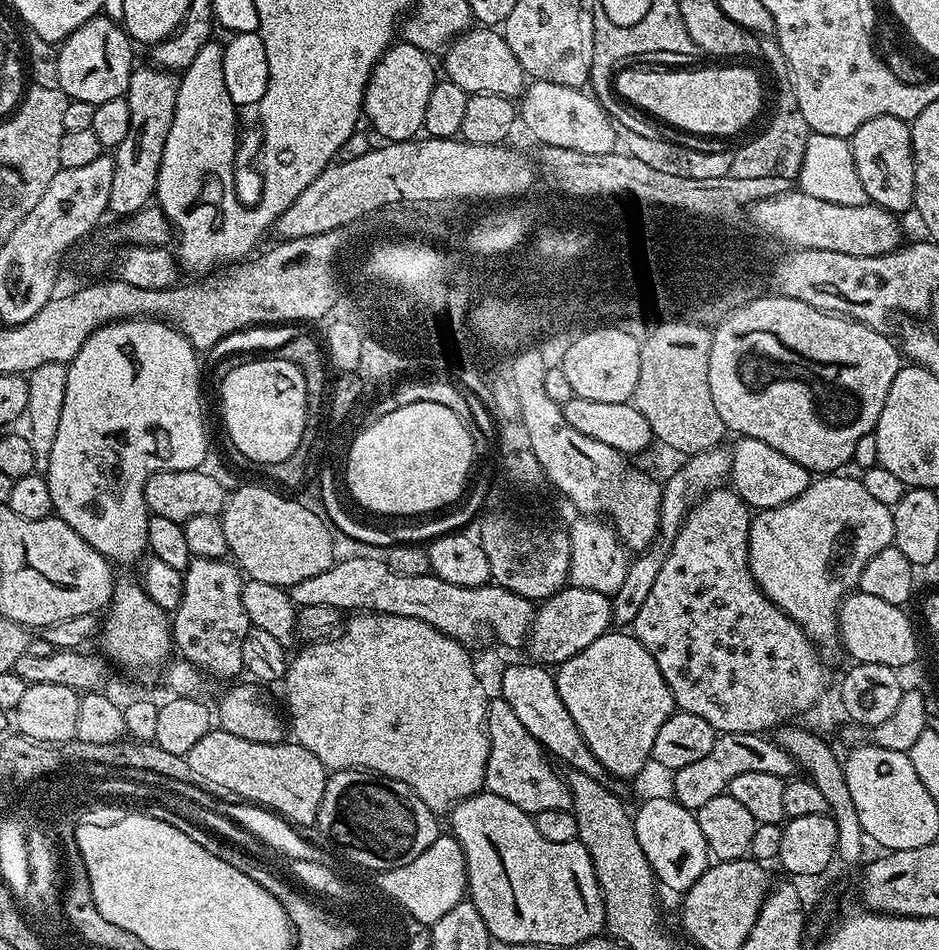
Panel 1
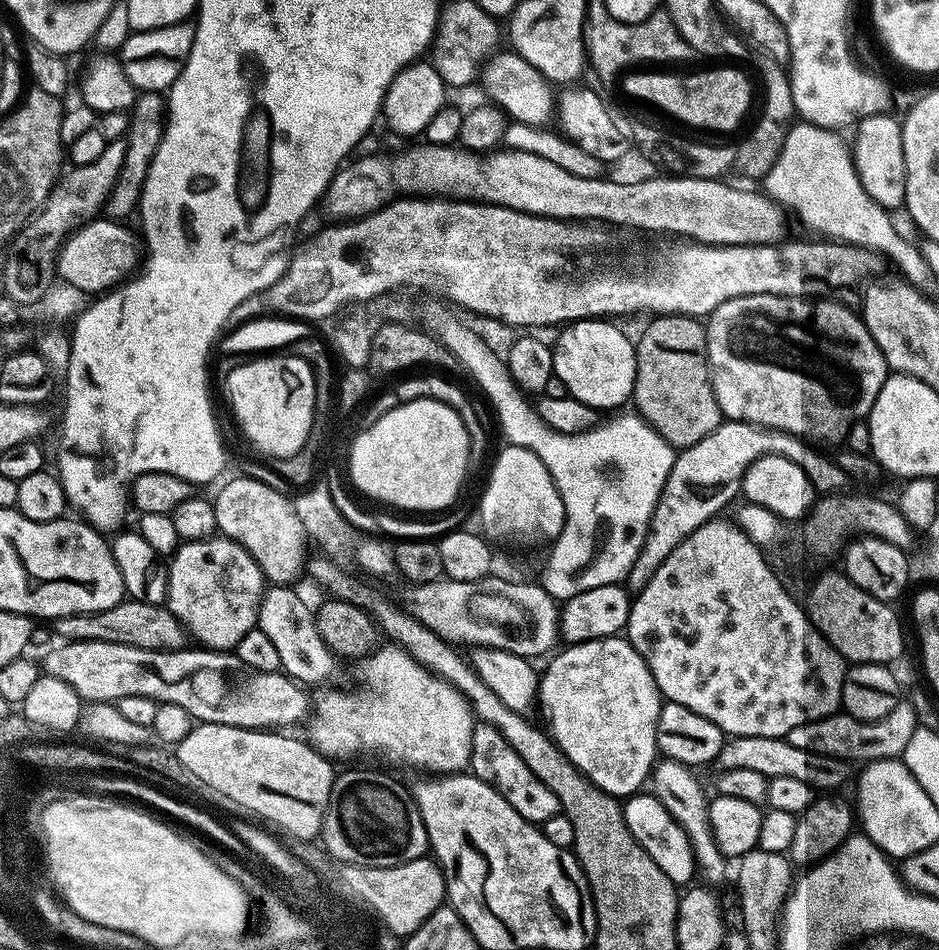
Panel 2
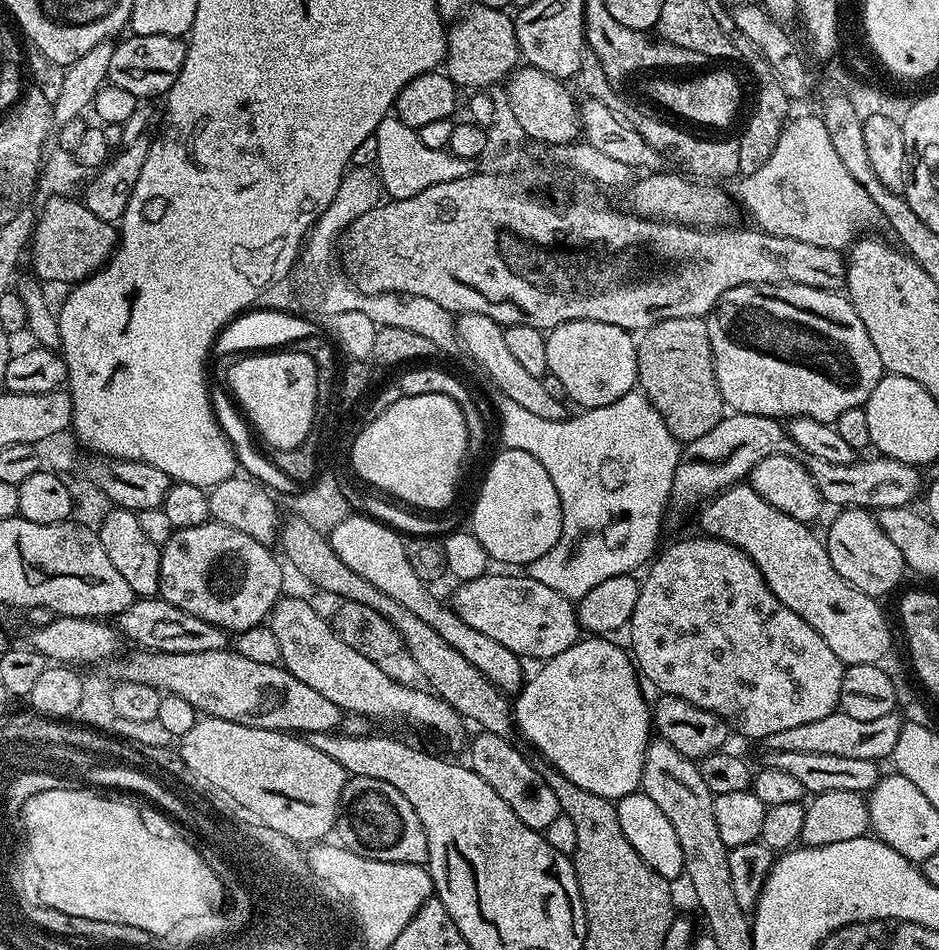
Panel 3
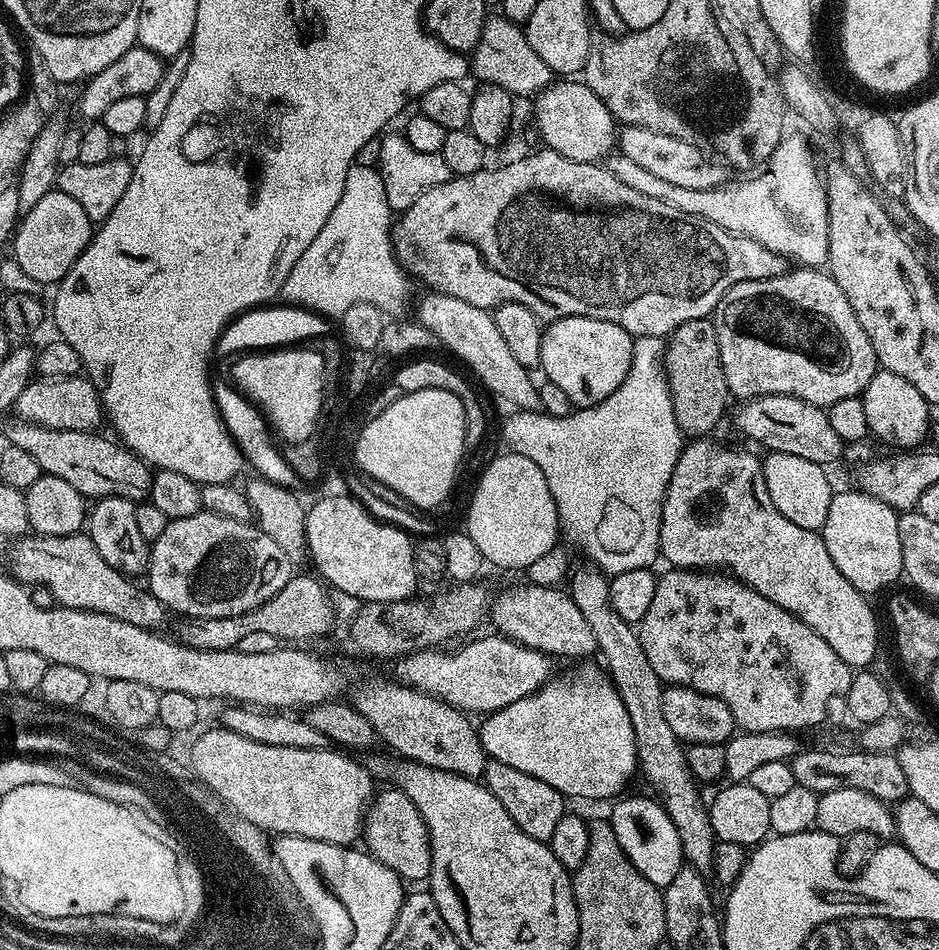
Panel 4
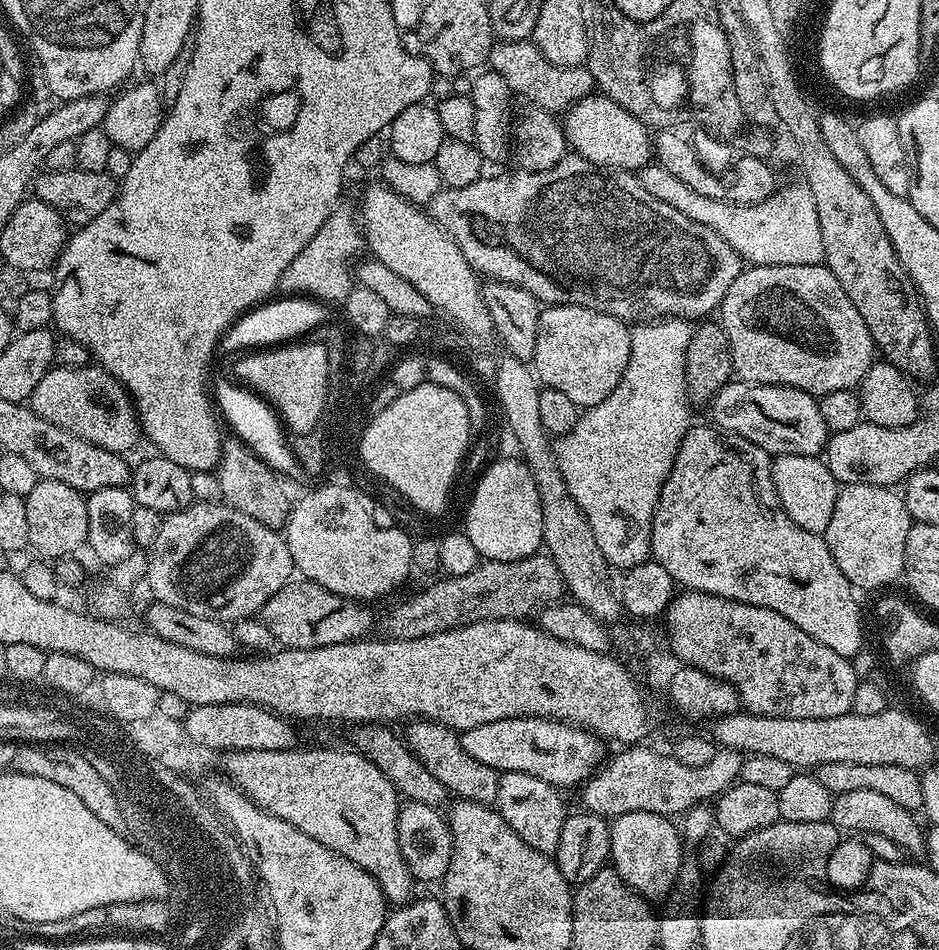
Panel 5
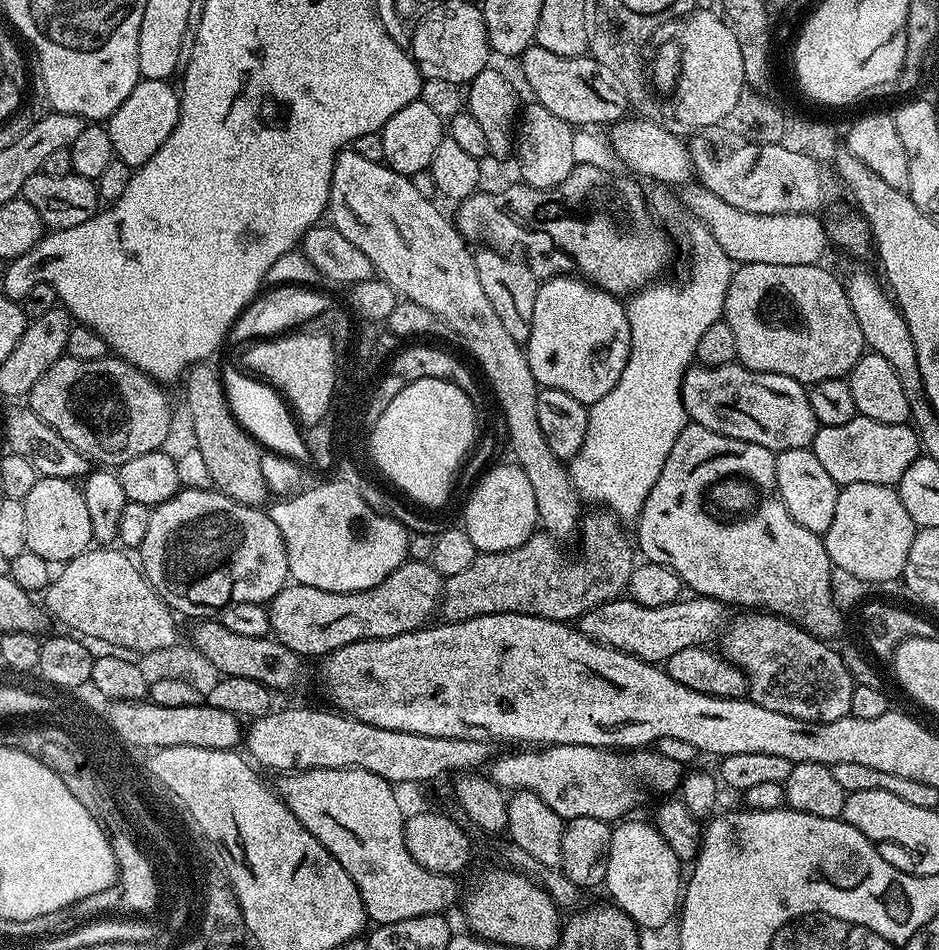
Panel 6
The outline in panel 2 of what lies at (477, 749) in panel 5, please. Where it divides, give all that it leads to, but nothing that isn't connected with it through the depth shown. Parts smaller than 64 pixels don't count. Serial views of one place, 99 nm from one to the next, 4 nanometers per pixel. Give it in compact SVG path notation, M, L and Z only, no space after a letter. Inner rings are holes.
M620 634L607 636L601 640L587 640L581 644L568 644L565 649L565 652L557 651L551 657L553 660L549 662L548 669L545 672L543 670L542 675L539 677L538 704L540 708L541 706L544 707L544 716L548 719L549 725L547 724L547 727L550 729L552 739L566 754L566 758L570 758L570 762L574 762L574 766L578 766L578 770L582 770L582 774L586 774L599 788L606 790L610 795L617 798L627 798L639 793L643 789L640 788L643 784L645 787L646 781L649 779L650 773L658 760L656 727L658 726L658 714L662 707L660 691L646 666L646 662L638 654L638 650L634 650L631 642Z

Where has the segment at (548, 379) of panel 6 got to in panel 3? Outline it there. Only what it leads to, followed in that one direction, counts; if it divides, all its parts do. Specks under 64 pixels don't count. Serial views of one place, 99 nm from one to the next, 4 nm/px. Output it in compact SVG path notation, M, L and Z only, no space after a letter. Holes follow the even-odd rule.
M571 320L551 329L546 336L546 362L548 371L566 386L566 394L571 403L580 405L581 409L601 408L618 402L627 392L637 387L636 345L633 333L606 322L593 320Z

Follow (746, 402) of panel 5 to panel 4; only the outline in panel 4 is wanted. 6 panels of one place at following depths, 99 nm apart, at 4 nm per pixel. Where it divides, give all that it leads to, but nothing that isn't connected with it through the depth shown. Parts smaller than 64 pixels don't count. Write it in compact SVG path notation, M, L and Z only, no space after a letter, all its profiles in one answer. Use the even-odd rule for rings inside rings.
M753 396L739 405L736 412L736 424L752 440L765 444L768 452L785 452L786 454L798 454L798 458L810 458L810 462L831 466L839 456L843 457L846 445L838 434L830 426L830 418L825 409L814 406L810 402L802 402L802 398L793 396Z

